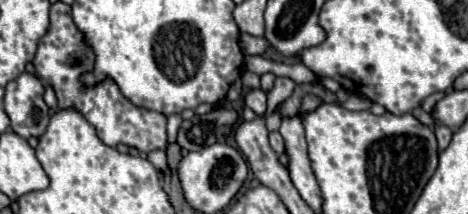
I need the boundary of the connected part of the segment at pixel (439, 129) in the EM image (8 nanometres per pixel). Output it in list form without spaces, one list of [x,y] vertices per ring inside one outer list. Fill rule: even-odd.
[[[434,124],[434,134],[436,134],[436,140],[438,140],[438,148],[444,150],[448,146],[448,140],[452,138],[452,130],[444,124]]]

